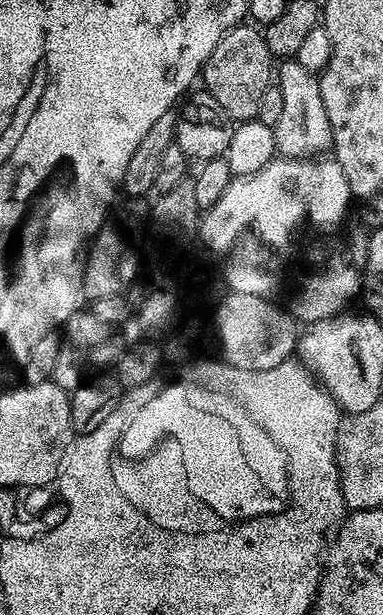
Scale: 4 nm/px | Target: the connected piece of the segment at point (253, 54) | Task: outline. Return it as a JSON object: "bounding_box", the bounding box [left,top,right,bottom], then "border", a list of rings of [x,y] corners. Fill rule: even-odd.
{"bounding_box":[200,26,272,121],"border":[[[246,26],[233,27],[220,37],[200,76],[201,86],[212,96],[218,108],[234,121],[257,119],[264,89],[272,85],[272,56],[265,34],[257,26]]]}

